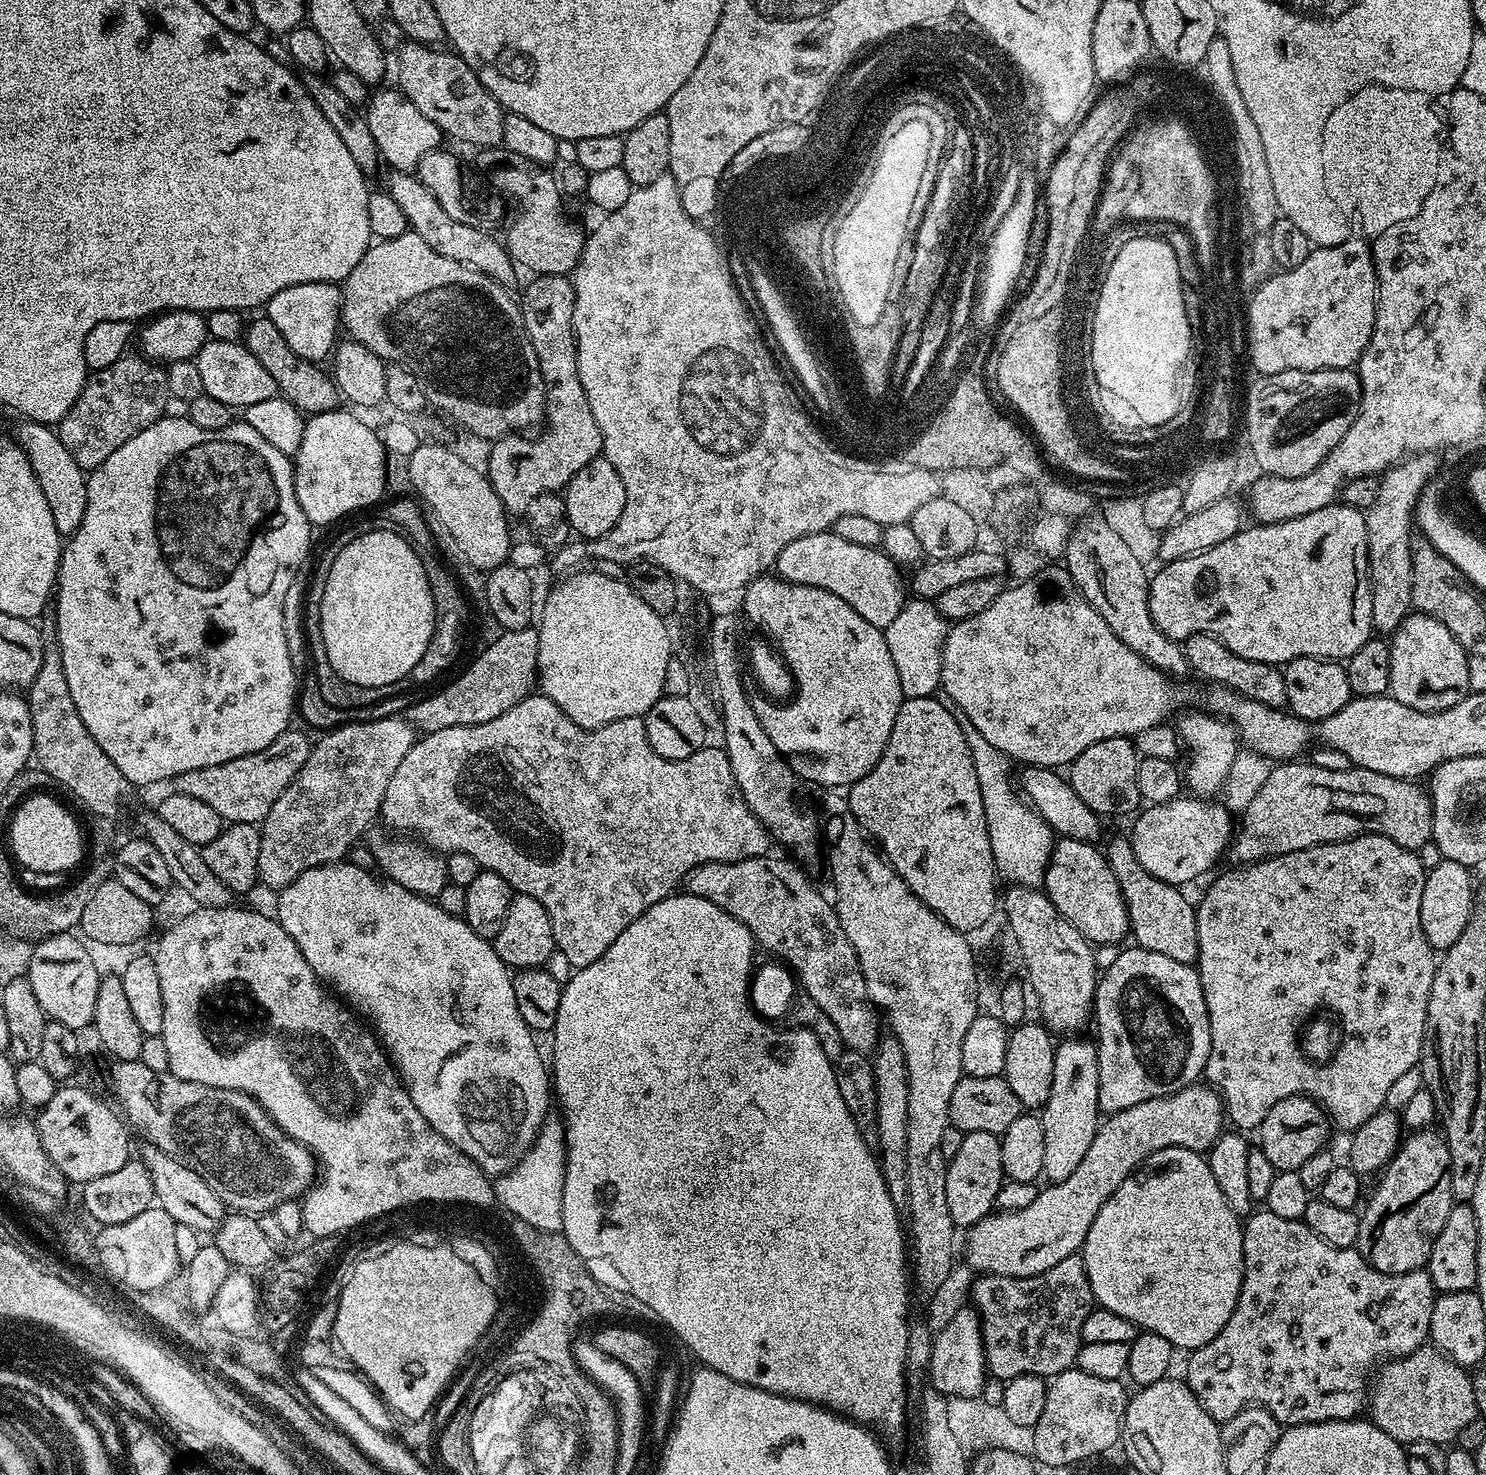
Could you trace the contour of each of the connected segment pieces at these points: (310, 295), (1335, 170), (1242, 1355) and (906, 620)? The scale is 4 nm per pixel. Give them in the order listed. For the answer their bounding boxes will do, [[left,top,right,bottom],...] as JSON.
[[266,282,342,362],[1324,86,1444,238],[1186,1210,1438,1426],[885,599,949,699]]

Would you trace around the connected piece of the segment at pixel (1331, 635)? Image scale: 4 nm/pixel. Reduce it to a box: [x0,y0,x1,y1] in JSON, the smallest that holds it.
[1148,502,1373,666]

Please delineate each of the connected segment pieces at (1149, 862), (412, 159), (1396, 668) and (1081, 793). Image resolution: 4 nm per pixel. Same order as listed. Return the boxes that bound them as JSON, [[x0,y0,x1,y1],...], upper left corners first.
[[1130,798,1234,886],[366,87,441,173],[1388,611,1469,712],[1066,737,1142,817]]

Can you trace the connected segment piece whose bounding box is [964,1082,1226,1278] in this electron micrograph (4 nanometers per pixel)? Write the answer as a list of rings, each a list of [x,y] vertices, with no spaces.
[[[1204,1082],[1191,1084],[1169,1096],[1152,1098],[1150,1102],[1138,1102],[1138,1106],[1111,1113],[1097,1128],[1094,1142],[1090,1142],[1090,1150],[1086,1150],[1086,1158],[1078,1162],[1078,1170],[1074,1170],[1070,1178],[1051,1183],[1048,1186],[1050,1188],[1041,1187],[1034,1202],[1030,1202],[1026,1210],[996,1210],[991,1216],[982,1218],[967,1229],[964,1256],[968,1259],[969,1266],[976,1274],[1010,1278],[1037,1276],[1050,1270],[1050,1266],[1058,1266],[1062,1258],[1075,1256],[1083,1249],[1086,1234],[1090,1234],[1090,1226],[1094,1226],[1094,1218],[1098,1218],[1102,1206],[1106,1206],[1106,1202],[1116,1193],[1118,1186],[1122,1186],[1122,1182],[1126,1182],[1126,1178],[1141,1167],[1150,1154],[1163,1148],[1185,1148],[1201,1154],[1207,1153],[1225,1128],[1224,1101],[1220,1099],[1220,1093],[1215,1088]]]

